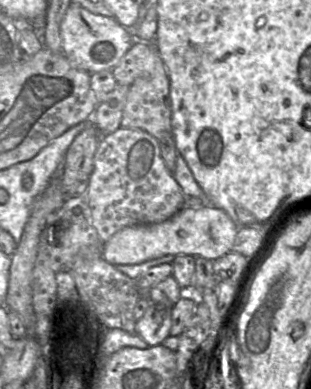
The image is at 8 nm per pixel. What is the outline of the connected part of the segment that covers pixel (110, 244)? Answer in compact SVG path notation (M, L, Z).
M211 203L201 209L184 207L163 222L133 225L119 230L103 244L103 258L114 266L140 264L169 254L215 260L232 250L238 230L230 216Z

